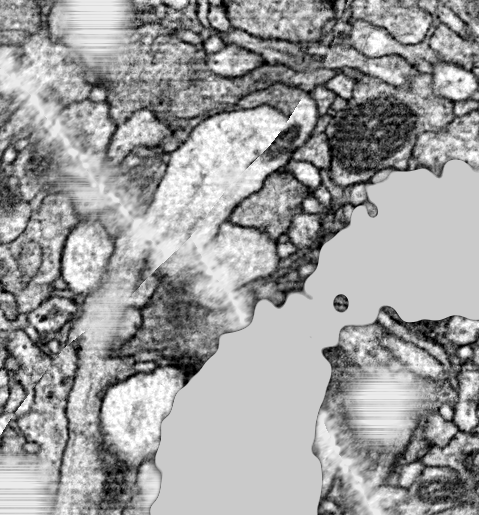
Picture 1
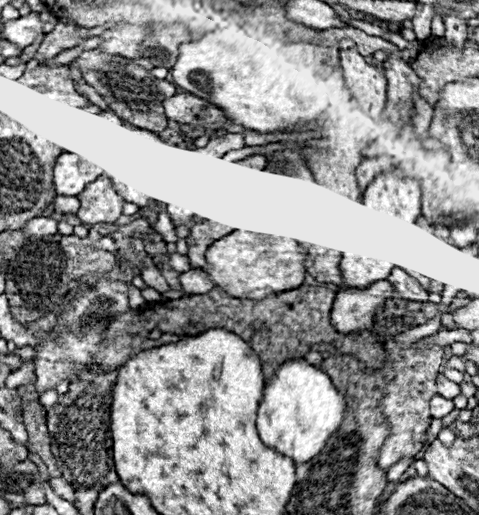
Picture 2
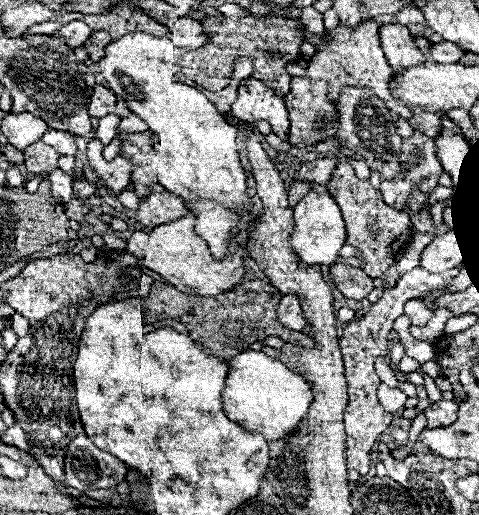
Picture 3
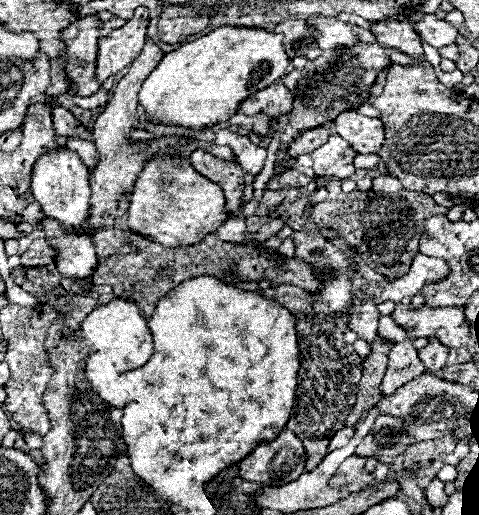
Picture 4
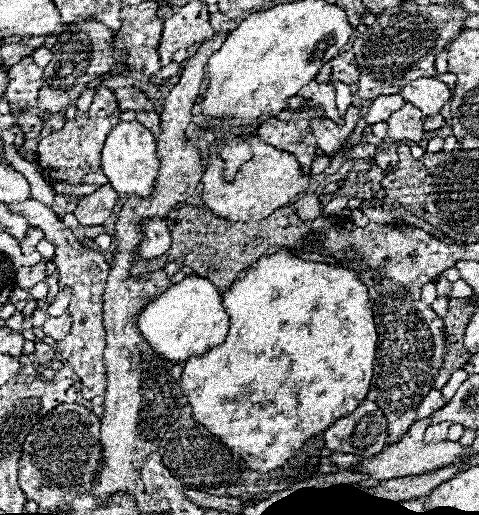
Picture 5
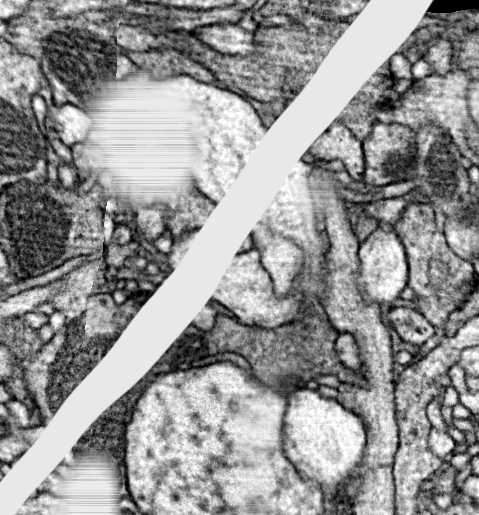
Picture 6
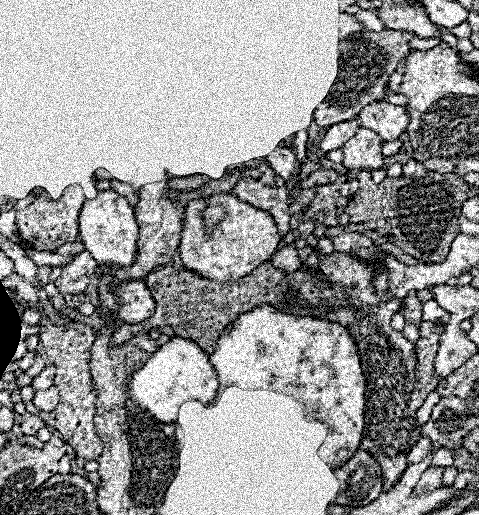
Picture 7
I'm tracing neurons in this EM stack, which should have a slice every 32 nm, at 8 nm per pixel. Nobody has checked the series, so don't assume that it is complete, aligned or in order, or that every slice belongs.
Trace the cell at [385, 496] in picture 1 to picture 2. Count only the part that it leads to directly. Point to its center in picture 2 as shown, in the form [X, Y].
[62, 489]

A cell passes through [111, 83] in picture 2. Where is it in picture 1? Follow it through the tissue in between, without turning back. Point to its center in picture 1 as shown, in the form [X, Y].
[380, 125]

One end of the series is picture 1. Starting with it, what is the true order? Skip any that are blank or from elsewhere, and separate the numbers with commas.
1, 6, 3, 5, 7, 4, 2

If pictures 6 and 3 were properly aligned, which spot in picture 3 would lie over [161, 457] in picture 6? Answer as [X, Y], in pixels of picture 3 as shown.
[111, 391]

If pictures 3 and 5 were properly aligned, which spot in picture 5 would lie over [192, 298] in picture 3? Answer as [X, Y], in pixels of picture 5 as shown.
[254, 224]

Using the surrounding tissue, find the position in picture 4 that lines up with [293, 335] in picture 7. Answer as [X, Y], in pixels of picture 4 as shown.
[232, 310]

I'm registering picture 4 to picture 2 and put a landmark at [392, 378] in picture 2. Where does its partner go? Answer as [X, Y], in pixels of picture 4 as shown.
[48, 348]

